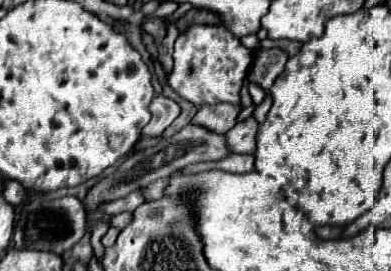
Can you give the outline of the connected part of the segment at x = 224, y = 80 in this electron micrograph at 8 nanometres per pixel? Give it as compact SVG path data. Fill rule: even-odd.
M193 24L181 32L175 40L173 72L169 74L169 86L181 98L193 104L217 104L217 102L239 102L241 84L249 72L255 50L245 48L239 38L225 26Z

